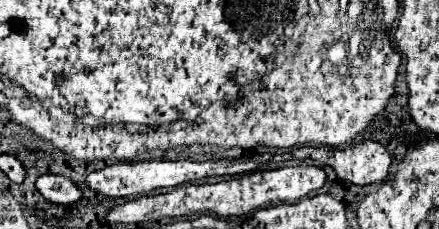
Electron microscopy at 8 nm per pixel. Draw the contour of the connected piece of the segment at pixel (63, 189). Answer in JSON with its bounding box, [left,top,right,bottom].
[37,174,83,204]

